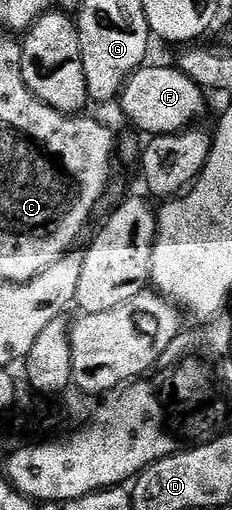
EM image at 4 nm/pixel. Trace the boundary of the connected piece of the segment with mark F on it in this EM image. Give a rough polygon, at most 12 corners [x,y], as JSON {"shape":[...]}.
{"shape":[[172,64],[136,69],[125,117],[150,138],[205,113],[206,90]]}

